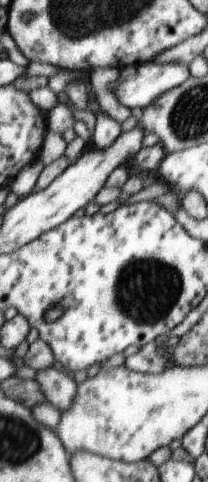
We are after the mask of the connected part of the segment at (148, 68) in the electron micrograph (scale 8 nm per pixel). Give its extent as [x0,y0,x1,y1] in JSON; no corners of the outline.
[111,61,188,110]

